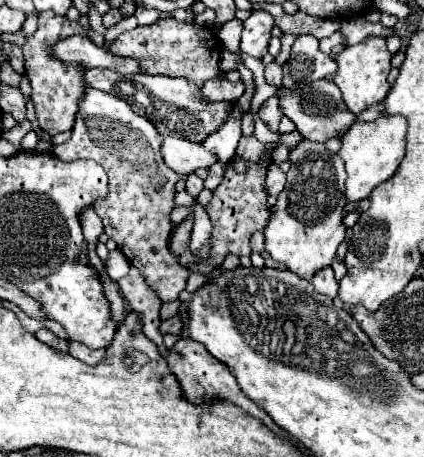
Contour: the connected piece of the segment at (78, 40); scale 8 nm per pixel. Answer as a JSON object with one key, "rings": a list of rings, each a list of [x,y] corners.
{"rings":[[[70,36],[66,40],[60,40],[54,44],[54,54],[62,62],[78,62],[88,68],[110,68],[116,72],[142,72],[142,66],[134,58],[126,56],[114,56],[108,48],[96,46],[92,40],[82,36]]]}

